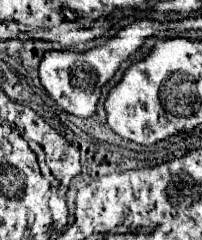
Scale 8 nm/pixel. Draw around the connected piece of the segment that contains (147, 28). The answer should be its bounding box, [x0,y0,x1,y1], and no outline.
[40,20,158,118]

